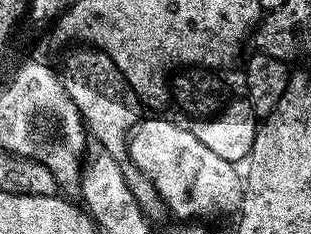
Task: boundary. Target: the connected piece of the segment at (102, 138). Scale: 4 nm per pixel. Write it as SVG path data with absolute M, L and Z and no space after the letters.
M77 45L73 49L65 59L65 71L63 70L67 93L75 101L88 134L92 138L94 135L101 142L100 150L112 159L124 160L129 133L143 118L141 97L125 80L125 74L117 68L107 52L88 45Z

